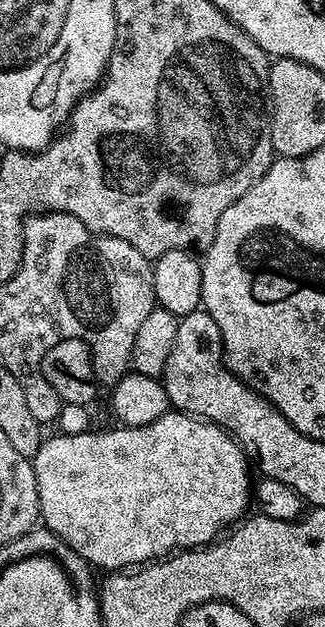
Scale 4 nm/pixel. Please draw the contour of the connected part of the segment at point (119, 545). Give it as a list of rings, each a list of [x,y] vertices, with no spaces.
[[[176,409],[142,427],[114,428],[114,431],[90,429],[81,435],[54,434],[54,439],[42,442],[39,453],[31,460],[44,530],[58,535],[94,568],[106,567],[106,572],[116,573],[179,551],[204,547],[250,510],[251,464],[240,445],[223,428]]]

